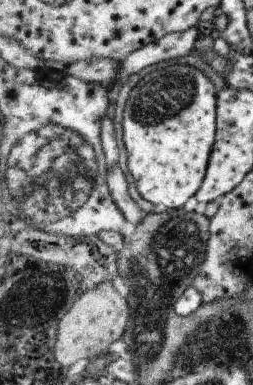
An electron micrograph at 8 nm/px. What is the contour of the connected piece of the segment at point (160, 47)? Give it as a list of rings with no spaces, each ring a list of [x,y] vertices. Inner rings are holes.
[[[192,27],[186,33],[172,33],[164,36],[136,53],[130,54],[124,61],[120,61],[120,76],[132,76],[142,72],[144,68],[168,60],[178,60],[194,52],[194,44],[198,40],[200,30]]]

